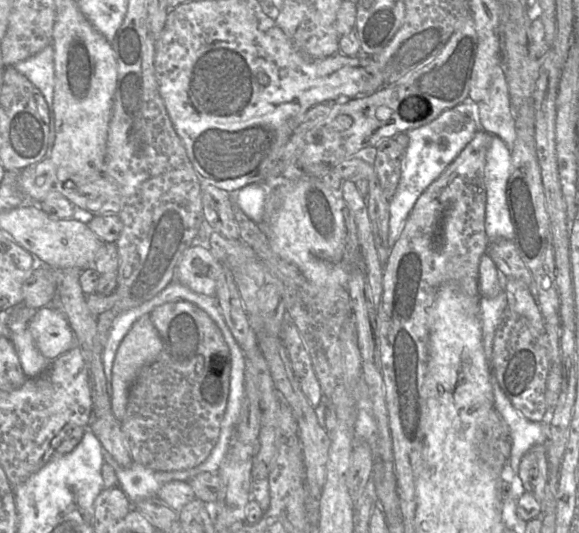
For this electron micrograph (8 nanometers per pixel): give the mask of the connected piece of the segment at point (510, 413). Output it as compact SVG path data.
M492 374L491 385L494 393L495 409L507 426L511 439L511 454L508 465L500 474L504 482L505 478L517 476L521 458L531 447L537 444L546 444L547 446L549 424L548 419L534 422L518 413Z

